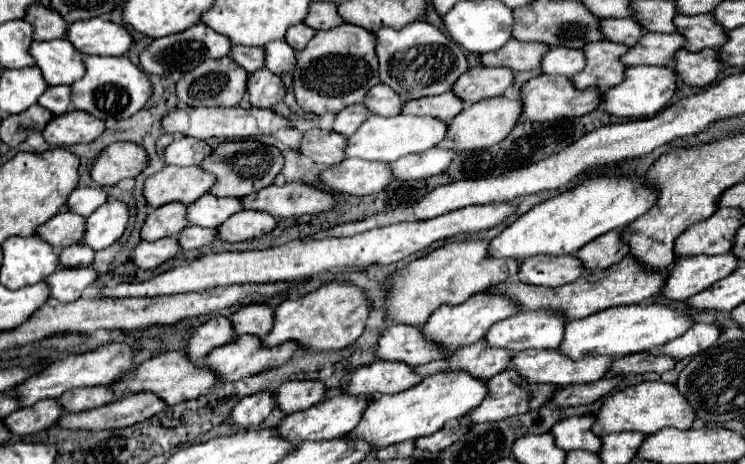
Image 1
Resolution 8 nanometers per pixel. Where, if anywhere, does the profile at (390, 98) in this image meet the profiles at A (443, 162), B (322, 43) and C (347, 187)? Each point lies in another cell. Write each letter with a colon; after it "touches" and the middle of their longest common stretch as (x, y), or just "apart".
A: apart
B: touches (368, 91)
C: apart

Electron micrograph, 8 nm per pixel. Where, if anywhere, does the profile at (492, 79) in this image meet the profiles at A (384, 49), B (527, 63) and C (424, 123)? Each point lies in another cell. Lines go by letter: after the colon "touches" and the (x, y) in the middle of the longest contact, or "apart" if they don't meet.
A: touches (459, 77)
B: touches (500, 66)
C: apart

